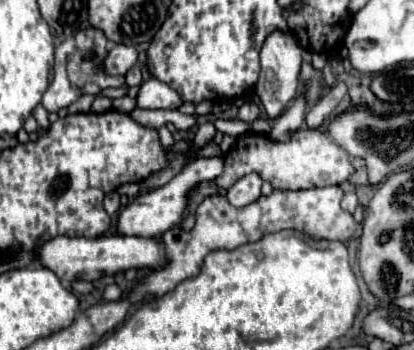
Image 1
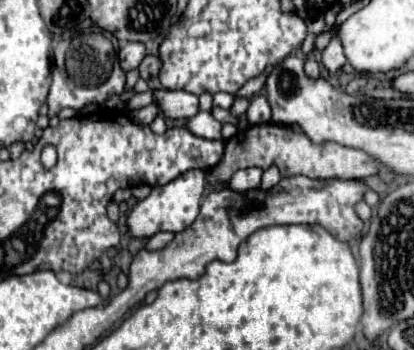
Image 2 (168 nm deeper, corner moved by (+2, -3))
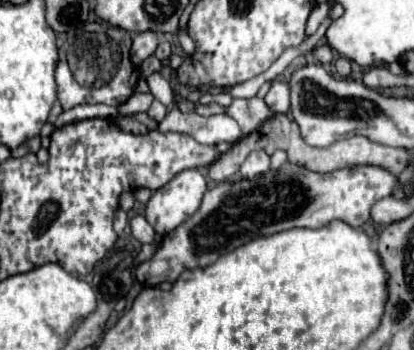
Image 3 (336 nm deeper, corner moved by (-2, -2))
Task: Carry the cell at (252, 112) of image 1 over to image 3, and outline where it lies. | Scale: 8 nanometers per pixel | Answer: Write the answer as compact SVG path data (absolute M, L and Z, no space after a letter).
M274 80L270 92L266 94L266 104L274 110L274 112L282 112L286 114L288 108L290 108L290 98L288 98L288 82L280 82L280 80Z

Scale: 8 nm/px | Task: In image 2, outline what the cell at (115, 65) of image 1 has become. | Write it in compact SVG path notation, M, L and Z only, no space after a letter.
M126 43L118 51L120 67L124 67L124 71L132 71L132 69L136 69L140 65L144 55L146 55L146 49L144 49L142 43Z

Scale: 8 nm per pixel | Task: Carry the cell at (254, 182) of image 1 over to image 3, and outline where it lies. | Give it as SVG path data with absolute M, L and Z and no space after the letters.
M254 150L240 166L240 174L244 178L254 178L254 176L266 172L268 168L270 168L270 156L264 150Z

